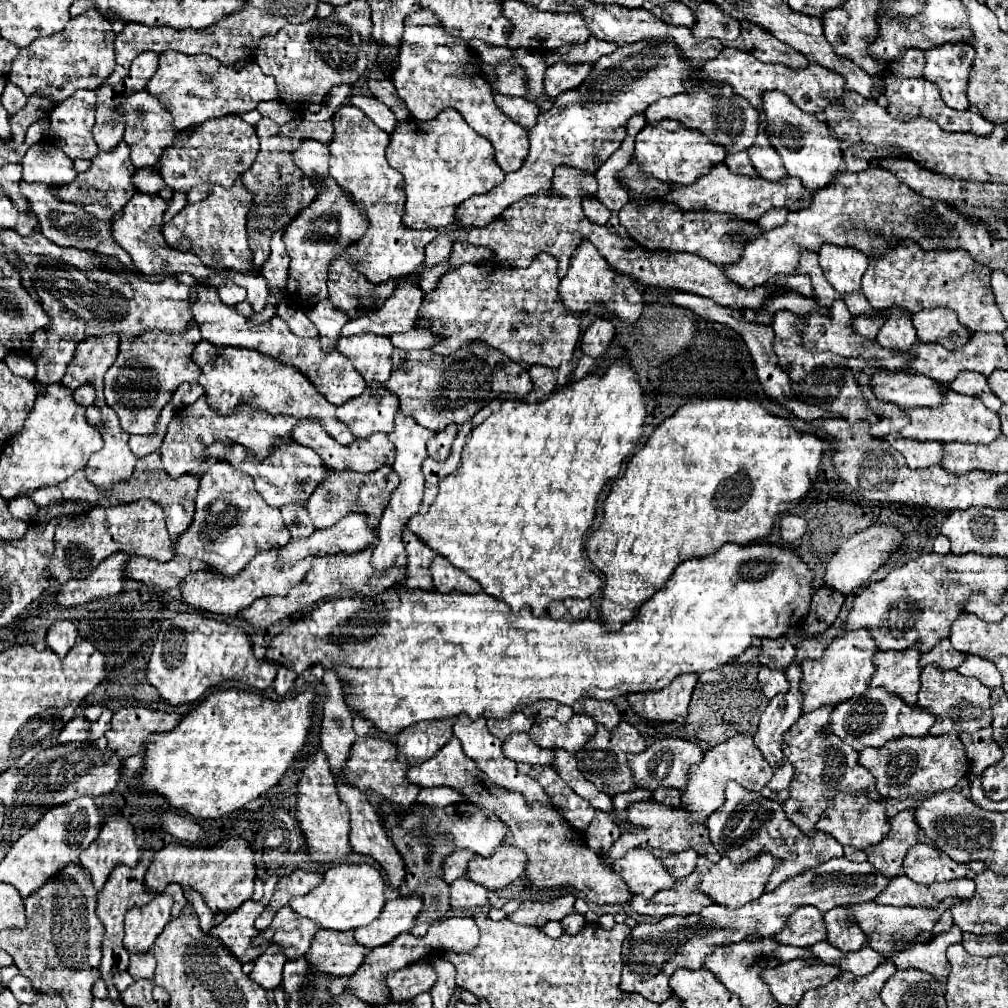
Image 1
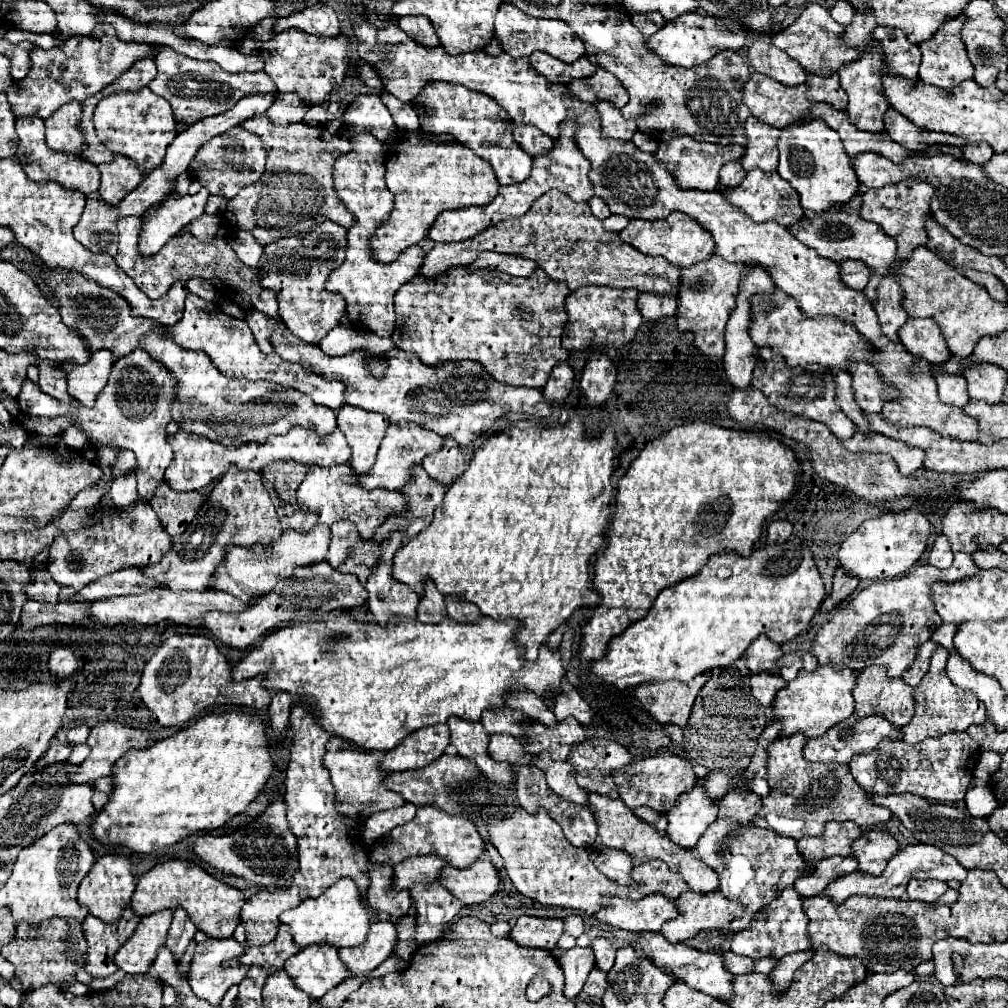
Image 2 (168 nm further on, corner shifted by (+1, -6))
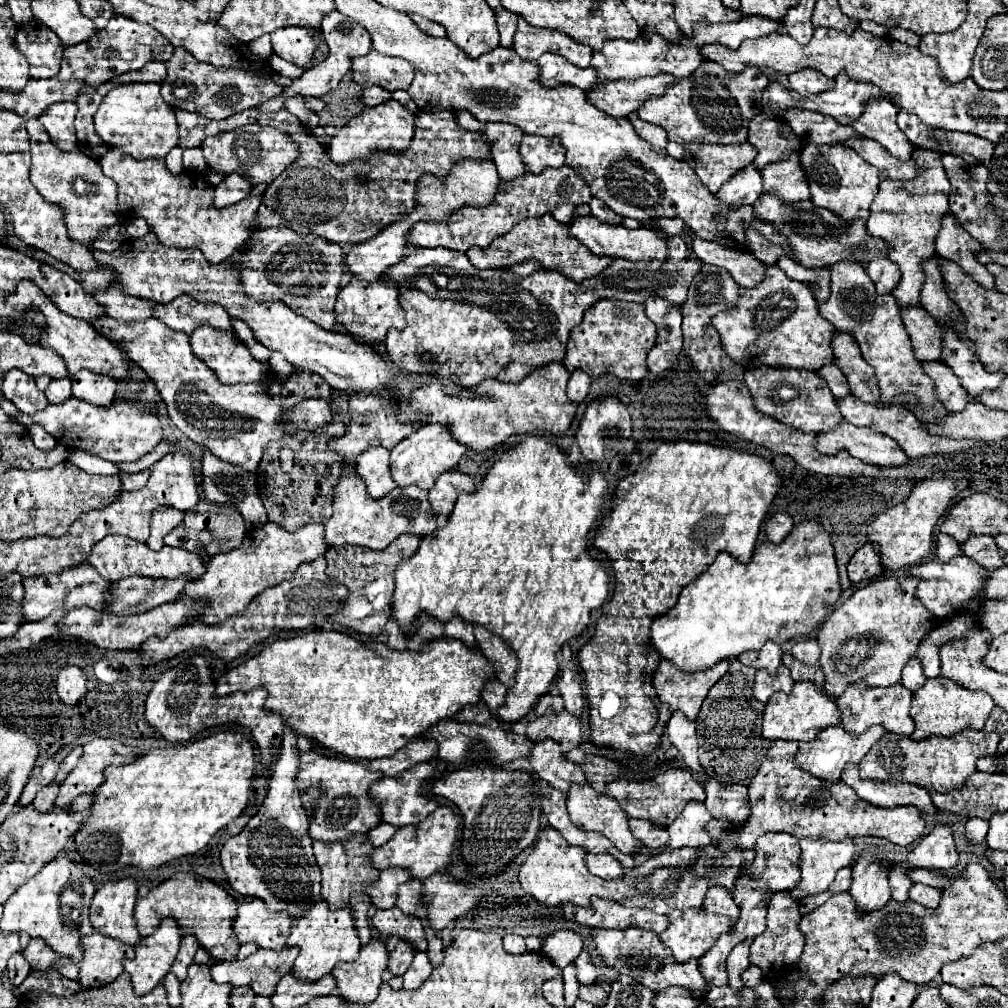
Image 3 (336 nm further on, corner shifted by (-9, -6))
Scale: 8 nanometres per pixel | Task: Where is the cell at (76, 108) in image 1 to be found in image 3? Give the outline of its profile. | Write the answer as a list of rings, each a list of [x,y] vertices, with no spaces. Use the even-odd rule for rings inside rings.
[[[68,101],[68,103],[54,103],[38,117],[38,121],[44,125],[52,143],[58,149],[72,151],[78,147],[74,117],[76,117],[76,103]]]

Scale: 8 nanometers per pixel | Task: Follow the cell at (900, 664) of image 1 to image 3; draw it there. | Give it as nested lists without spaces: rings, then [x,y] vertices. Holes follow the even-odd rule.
[[[854,683],[836,699],[836,705],[842,713],[840,725],[850,735],[860,735],[872,725],[882,725],[886,731],[898,735],[910,735],[914,731],[914,723],[910,717],[910,701],[912,701],[912,691],[908,691],[900,683],[892,687],[876,687],[876,689],[864,687],[864,683]]]

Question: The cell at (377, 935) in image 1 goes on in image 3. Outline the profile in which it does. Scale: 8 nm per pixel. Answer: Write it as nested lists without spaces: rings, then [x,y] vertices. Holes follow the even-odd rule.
[[[372,939],[368,947],[360,949],[360,957],[352,963],[338,963],[332,969],[336,979],[334,995],[346,1003],[368,1005],[376,999],[382,975],[388,963],[388,949],[382,939]]]

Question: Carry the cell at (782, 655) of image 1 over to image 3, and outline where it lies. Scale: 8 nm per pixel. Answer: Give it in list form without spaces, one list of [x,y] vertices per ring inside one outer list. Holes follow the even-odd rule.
[[[768,641],[762,649],[746,651],[744,655],[740,655],[738,661],[754,669],[766,669],[770,675],[776,675],[778,667],[782,665],[782,649],[776,643]]]

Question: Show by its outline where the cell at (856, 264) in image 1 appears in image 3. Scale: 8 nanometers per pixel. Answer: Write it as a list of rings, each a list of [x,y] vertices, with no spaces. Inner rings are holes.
[[[876,259],[866,263],[866,273],[870,275],[870,279],[876,285],[876,291],[880,295],[888,295],[894,291],[894,287],[900,281],[900,269],[896,267],[896,263],[892,263],[890,259]]]

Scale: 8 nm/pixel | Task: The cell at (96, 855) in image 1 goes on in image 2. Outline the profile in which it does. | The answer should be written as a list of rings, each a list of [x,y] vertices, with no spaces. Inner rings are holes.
[[[102,855],[92,869],[88,871],[88,875],[82,879],[80,887],[78,887],[78,901],[80,905],[88,907],[88,911],[96,917],[100,917],[102,921],[110,923],[114,919],[118,919],[118,915],[122,913],[122,909],[130,903],[130,897],[134,893],[136,881],[132,875],[132,865],[128,861],[128,857],[124,855]]]

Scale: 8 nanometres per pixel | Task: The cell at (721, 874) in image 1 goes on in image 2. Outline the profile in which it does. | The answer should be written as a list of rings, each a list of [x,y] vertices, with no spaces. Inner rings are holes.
[[[688,889],[686,893],[682,893],[676,899],[676,907],[680,911],[680,915],[676,919],[670,919],[662,925],[662,935],[670,941],[670,943],[680,943],[688,937],[698,935],[700,931],[710,931],[710,929],[722,929],[728,923],[732,923],[734,919],[740,919],[746,913],[746,907],[740,901],[730,901],[722,895],[720,889],[712,891],[712,893],[696,893],[692,889]]]

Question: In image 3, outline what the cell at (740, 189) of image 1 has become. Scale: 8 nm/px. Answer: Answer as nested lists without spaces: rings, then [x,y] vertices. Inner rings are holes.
[[[794,151],[794,155],[764,167],[762,181],[764,181],[764,191],[778,193],[784,199],[784,203],[810,199],[808,177],[800,165],[800,151]]]

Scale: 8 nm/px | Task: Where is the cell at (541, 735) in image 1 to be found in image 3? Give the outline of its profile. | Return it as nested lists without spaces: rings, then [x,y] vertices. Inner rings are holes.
[[[562,711],[562,713],[546,713],[544,717],[536,718],[527,725],[527,735],[534,743],[545,737],[552,738],[560,743],[562,751],[570,751],[580,745],[580,719]]]

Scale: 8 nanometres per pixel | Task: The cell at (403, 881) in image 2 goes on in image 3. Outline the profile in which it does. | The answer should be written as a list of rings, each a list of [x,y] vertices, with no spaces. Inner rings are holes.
[[[398,867],[384,869],[380,871],[380,877],[372,885],[364,887],[364,893],[370,895],[372,905],[376,909],[390,909],[394,907],[396,901],[396,887],[404,883],[404,879],[410,879],[408,871],[400,871]]]

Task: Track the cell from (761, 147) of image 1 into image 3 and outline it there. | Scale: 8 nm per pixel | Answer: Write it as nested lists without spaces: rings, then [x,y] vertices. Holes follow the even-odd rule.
[[[758,113],[748,127],[748,143],[758,149],[754,167],[760,171],[768,163],[776,163],[792,151],[800,149],[800,139],[794,131],[778,119],[770,119],[766,113]]]

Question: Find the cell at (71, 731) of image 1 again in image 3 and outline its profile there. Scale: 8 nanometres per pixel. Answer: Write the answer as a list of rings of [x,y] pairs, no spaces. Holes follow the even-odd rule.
[[[48,759],[48,761],[32,775],[32,779],[26,783],[26,787],[24,787],[24,791],[22,791],[20,799],[18,799],[18,805],[20,805],[20,807],[30,805],[30,803],[34,801],[36,793],[38,793],[42,787],[46,787],[46,785],[54,779],[58,767],[60,767],[60,763],[58,763],[56,759]]]

